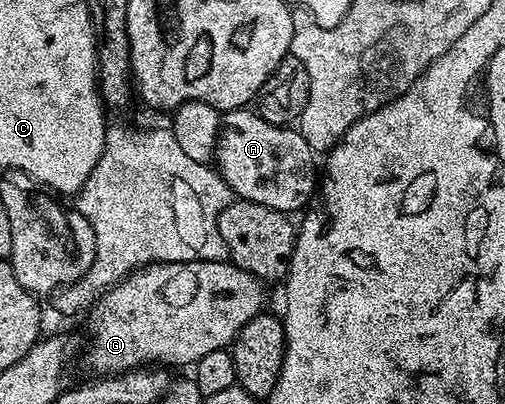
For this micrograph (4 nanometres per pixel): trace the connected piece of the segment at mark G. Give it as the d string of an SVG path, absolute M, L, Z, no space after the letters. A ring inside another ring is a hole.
M197 259L187 263L148 263L137 271L131 271L88 308L90 352L86 359L94 370L91 372L98 377L109 377L147 365L182 367L185 363L198 363L200 357L216 349L229 348L240 329L244 329L252 317L263 314L266 295L262 287L263 280L240 270L229 261Z

